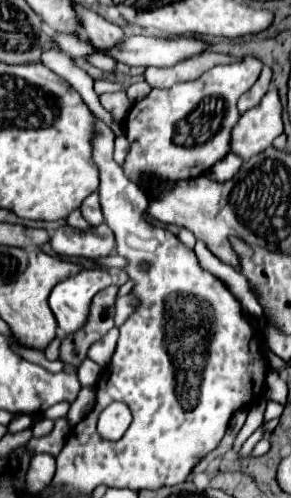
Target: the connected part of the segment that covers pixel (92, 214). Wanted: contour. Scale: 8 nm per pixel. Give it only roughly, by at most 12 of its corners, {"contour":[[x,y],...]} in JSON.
{"contour":[[98,191],[80,205],[82,217],[90,225],[104,223]]}

